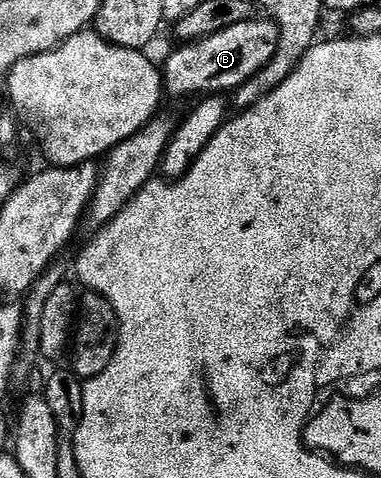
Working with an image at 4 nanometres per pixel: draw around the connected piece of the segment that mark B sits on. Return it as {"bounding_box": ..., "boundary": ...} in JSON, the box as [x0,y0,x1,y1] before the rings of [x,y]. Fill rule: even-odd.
{"bounding_box":[161,18,280,98],"boundary":[[[255,18],[240,22],[240,26],[228,26],[220,34],[205,36],[194,44],[182,44],[166,60],[161,69],[165,80],[165,91],[174,96],[202,98],[207,94],[230,94],[234,89],[248,82],[276,54],[280,39],[277,24],[269,18]]]}

